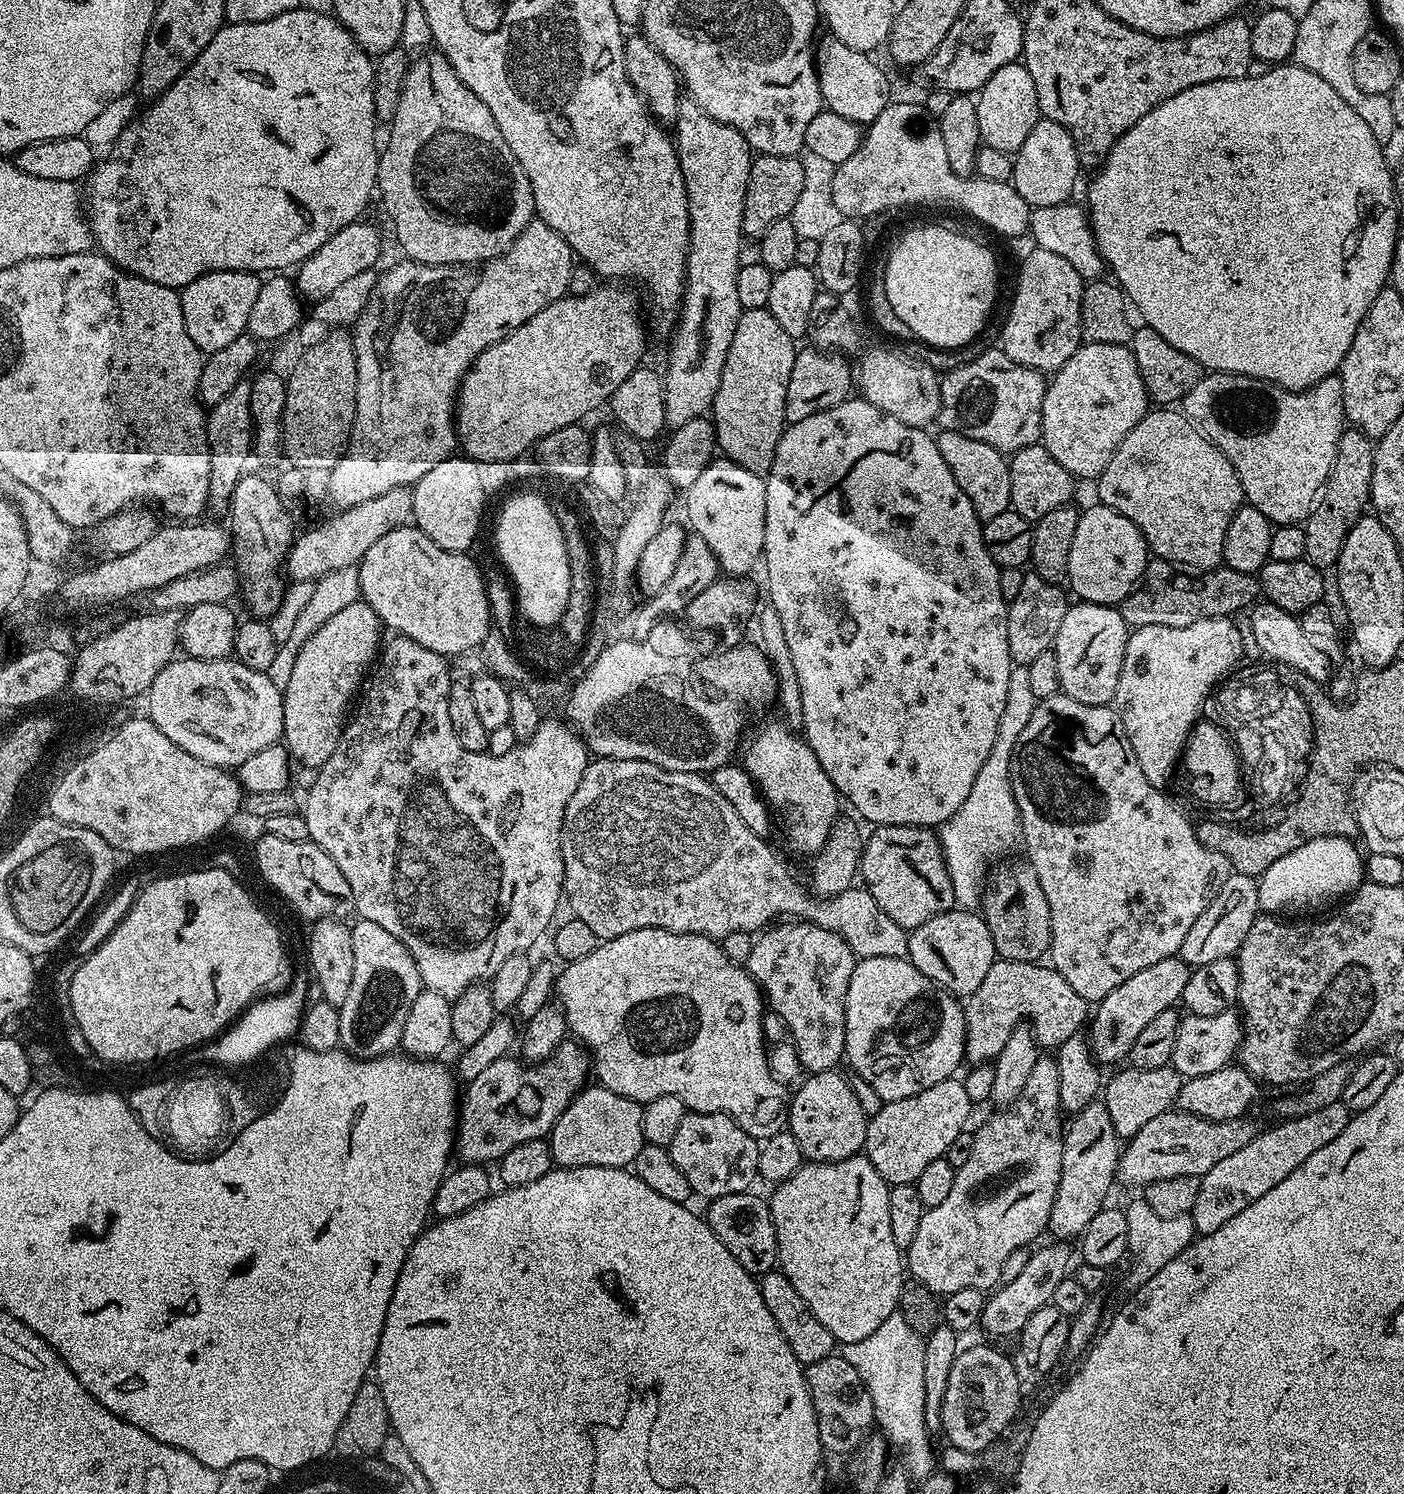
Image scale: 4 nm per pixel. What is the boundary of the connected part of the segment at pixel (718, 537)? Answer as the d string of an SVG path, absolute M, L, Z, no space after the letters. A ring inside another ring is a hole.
M713 459L702 470L698 482L687 489L688 520L686 524L695 535L710 546L714 558L720 563L721 573L741 578L749 575L752 567L764 555L766 538L766 486L765 477L742 470L732 460Z

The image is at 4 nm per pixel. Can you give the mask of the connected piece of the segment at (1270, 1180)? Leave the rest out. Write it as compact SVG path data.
M1344 1103L1331 1104L1322 1110L1314 1110L1314 1114L1299 1116L1293 1120L1273 1123L1273 1128L1257 1131L1255 1138L1246 1142L1242 1150L1234 1150L1230 1158L1222 1158L1200 1177L1198 1199L1194 1202L1190 1213L1197 1233L1200 1236L1209 1236L1218 1230L1218 1226L1226 1226L1234 1214L1246 1210L1250 1202L1258 1202L1266 1190L1274 1190L1282 1178L1287 1178L1310 1158L1310 1154L1322 1150L1342 1130L1346 1130L1350 1119L1350 1109Z

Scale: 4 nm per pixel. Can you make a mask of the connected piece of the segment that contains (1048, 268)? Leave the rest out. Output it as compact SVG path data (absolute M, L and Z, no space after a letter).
M1033 247L1020 264L1016 293L1004 320L1002 350L1014 362L1045 374L1055 374L1082 343L1080 311L1085 279L1058 254Z

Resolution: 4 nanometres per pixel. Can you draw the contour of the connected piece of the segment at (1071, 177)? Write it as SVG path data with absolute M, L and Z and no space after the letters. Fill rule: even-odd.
M1041 118L1034 130L1030 130L1026 142L1022 142L1022 146L1014 153L1010 182L1018 190L1018 194L1026 198L1029 208L1058 206L1073 199L1072 191L1076 188L1080 172L1082 173L1082 165L1076 153L1074 138L1066 130L1066 126Z

